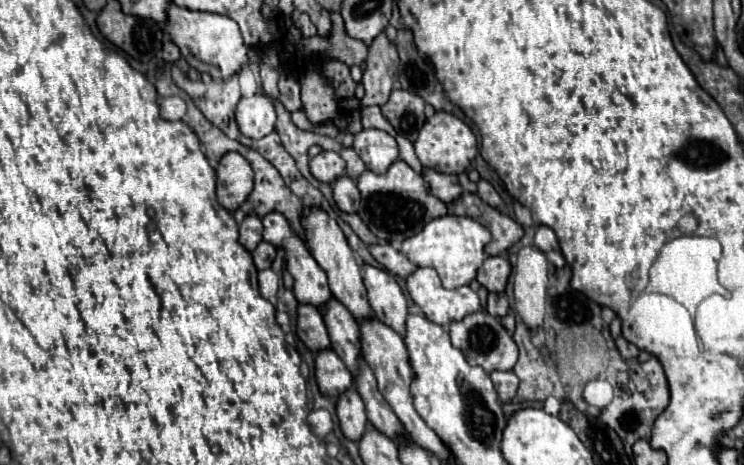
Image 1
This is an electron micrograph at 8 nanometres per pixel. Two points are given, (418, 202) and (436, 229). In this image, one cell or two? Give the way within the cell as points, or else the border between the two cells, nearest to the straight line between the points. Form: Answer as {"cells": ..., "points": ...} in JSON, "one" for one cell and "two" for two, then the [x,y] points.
{"cells":"two","points":[[399,244],[408,237],[420,233],[432,219],[443,217],[450,213]]}

